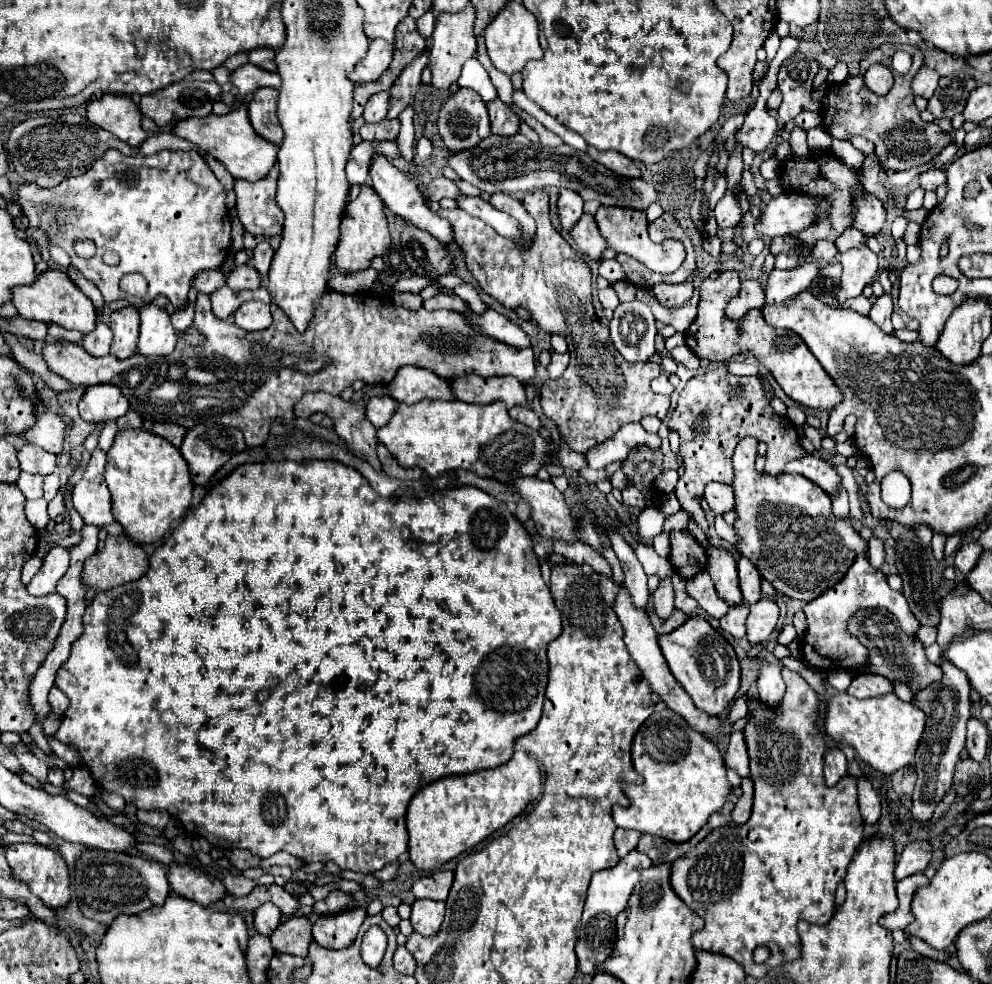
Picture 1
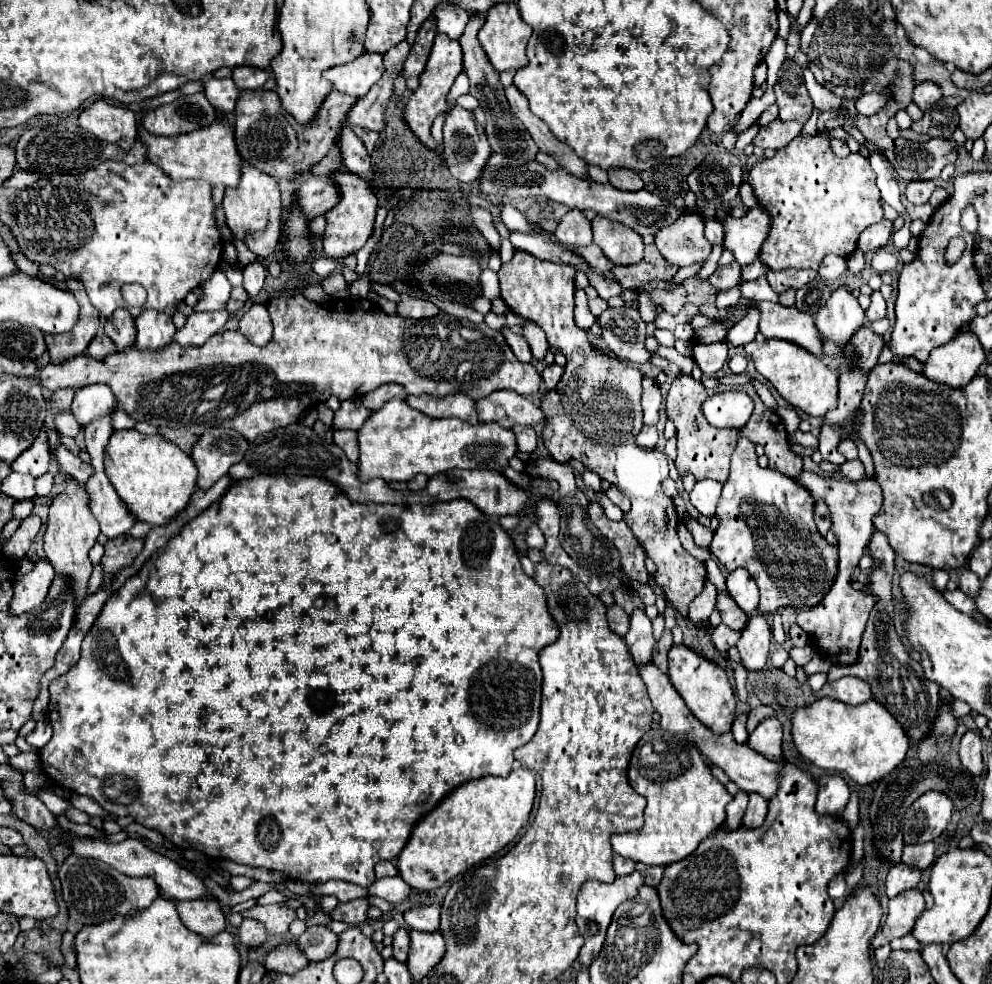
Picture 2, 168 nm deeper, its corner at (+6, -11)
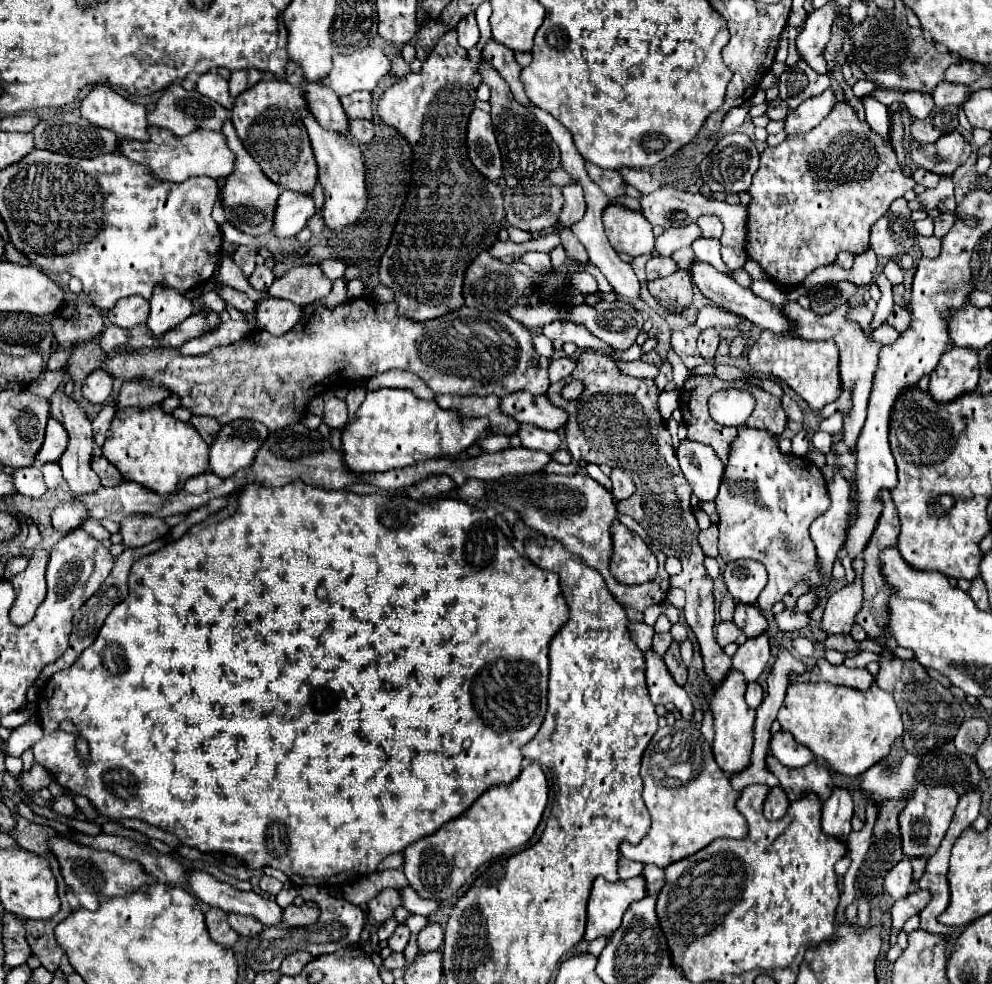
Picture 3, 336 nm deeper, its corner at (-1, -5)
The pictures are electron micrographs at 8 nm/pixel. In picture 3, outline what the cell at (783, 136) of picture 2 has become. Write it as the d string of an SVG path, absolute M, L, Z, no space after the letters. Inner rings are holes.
M832 89L824 91L822 95L818 95L814 99L804 101L796 111L792 111L786 117L786 121L784 121L786 133L792 135L792 133L802 133L802 131L816 127L832 111L834 105L836 105L836 95Z

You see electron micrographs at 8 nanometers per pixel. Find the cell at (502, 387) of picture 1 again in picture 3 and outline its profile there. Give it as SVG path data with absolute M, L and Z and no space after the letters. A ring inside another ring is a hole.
M512 393L512 397L504 397L502 409L520 423L548 431L558 431L568 421L564 409L552 405L546 397L532 397L532 393Z

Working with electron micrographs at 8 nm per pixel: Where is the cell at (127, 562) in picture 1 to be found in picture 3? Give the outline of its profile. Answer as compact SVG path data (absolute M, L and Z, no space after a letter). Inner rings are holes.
M144 513L134 515L134 517L126 517L122 521L122 527L120 527L120 533L122 533L126 547L148 545L150 541L164 537L168 531L170 531L170 527L166 525L164 519L148 517Z

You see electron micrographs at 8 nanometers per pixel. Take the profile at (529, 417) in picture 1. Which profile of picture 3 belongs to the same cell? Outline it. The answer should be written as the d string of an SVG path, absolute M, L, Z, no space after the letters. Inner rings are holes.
M522 425L518 437L522 441L522 447L546 451L546 453L554 453L562 443L558 433L546 431L546 429L540 429L540 427L534 427L534 425Z

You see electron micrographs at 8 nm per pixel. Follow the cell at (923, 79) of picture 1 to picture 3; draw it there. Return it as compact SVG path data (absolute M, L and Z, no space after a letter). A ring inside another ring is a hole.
M938 83L938 87L932 93L934 103L938 107L946 105L962 105L968 99L968 87L966 85L954 85L954 83Z

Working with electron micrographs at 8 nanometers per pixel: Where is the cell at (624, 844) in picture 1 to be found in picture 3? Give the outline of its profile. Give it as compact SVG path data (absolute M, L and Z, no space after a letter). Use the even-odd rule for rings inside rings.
M620 857L618 859L618 877L620 879L632 879L632 877L638 877L642 873L642 867L640 863L636 861L628 861L626 857Z

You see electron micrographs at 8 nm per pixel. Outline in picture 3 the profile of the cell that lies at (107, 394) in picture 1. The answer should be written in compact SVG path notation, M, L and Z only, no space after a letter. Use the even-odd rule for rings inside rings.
M94 369L82 385L82 393L92 403L104 403L112 393L112 377L104 369Z

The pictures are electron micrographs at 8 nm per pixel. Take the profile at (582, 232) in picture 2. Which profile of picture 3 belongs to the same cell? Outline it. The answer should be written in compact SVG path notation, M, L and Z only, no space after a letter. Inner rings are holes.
M572 183L572 185L562 187L562 195L564 195L564 207L560 211L560 223L570 227L584 217L584 211L586 211L584 193L582 193L580 185Z

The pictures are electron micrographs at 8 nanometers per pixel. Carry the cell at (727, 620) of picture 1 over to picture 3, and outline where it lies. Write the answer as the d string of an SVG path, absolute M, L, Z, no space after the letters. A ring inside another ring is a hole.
M722 621L716 631L716 641L720 647L726 647L728 643L734 643L740 637L740 629L732 621Z

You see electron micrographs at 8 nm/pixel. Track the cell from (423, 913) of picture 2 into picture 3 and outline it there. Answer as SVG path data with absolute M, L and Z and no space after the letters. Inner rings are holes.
M430 923L424 927L418 935L418 953L430 953L430 951L440 951L444 943L444 933L438 923Z

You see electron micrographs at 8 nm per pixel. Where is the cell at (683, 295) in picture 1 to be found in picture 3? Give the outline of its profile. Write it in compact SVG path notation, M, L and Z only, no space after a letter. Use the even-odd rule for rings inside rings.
M678 269L674 275L664 279L648 281L648 291L664 309L680 309L692 303L694 283L688 271Z

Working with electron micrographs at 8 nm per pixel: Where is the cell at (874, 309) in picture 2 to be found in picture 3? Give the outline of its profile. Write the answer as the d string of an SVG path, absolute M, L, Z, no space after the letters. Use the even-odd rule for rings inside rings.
M894 306L892 313L887 318L886 322L892 325L899 333L904 332L910 324L911 312L907 308Z

